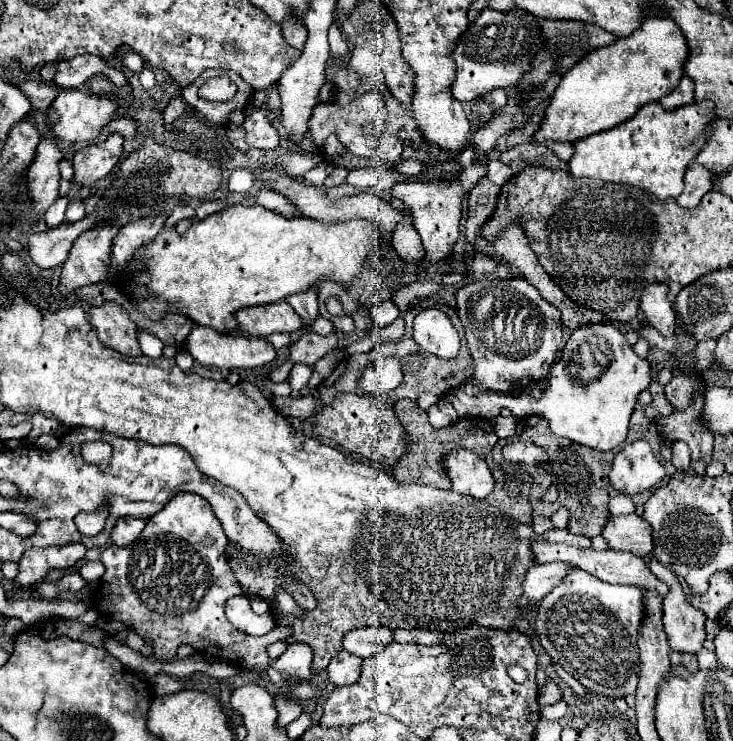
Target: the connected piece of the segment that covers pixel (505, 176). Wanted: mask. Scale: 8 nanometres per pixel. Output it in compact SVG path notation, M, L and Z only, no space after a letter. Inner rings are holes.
M489 162L487 164L489 172L487 172L487 178L491 182L495 182L497 186L503 186L511 176L513 176L513 170L509 166L505 166L503 162Z

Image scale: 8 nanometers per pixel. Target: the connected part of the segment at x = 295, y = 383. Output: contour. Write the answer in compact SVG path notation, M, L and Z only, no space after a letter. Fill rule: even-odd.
M293 366L291 376L289 376L291 388L293 388L293 390L297 390L297 392L299 392L301 388L305 388L305 386L307 386L307 382L309 382L307 378L309 378L309 372L311 372L309 368L307 368L307 370L299 370L299 368L301 368L301 366Z

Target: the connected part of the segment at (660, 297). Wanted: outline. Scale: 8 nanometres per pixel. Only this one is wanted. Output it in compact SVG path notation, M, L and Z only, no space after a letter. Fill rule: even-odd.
M649 284L641 298L641 310L649 318L651 326L661 332L661 336L675 334L675 312L667 300L667 286Z

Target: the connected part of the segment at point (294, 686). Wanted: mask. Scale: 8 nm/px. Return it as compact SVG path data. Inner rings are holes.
M293 642L287 650L269 664L267 678L287 696L299 696L299 702L313 698L311 686L311 648L303 642Z

